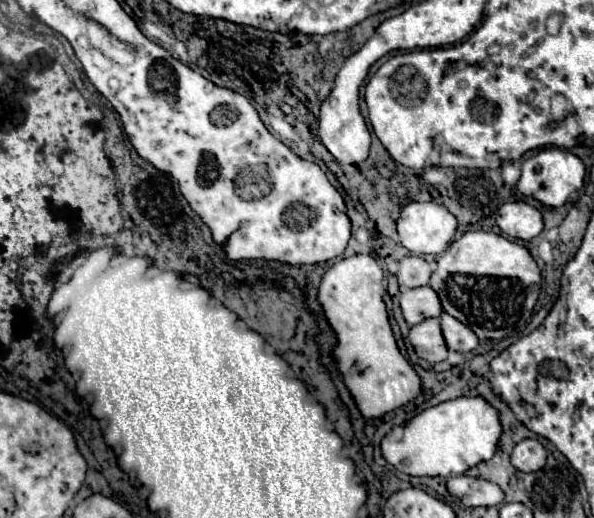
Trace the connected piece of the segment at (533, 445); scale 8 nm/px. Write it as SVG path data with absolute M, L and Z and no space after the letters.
M524 439L514 447L510 459L518 471L538 471L546 463L546 449L538 439Z

